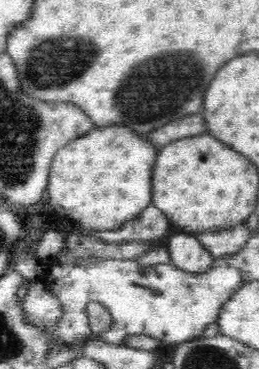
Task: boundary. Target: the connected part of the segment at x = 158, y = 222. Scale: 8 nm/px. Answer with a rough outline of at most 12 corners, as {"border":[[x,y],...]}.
{"border":[[155,206],[120,228],[89,232],[103,244],[159,240],[170,235],[165,214]]}

